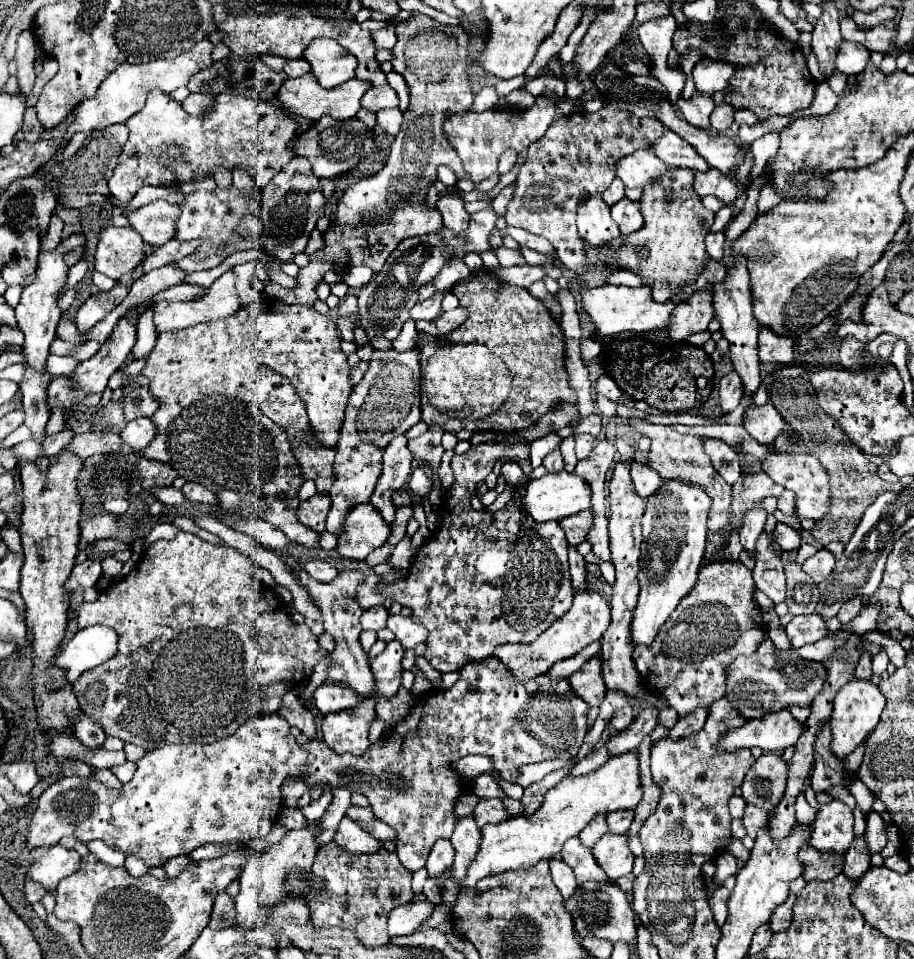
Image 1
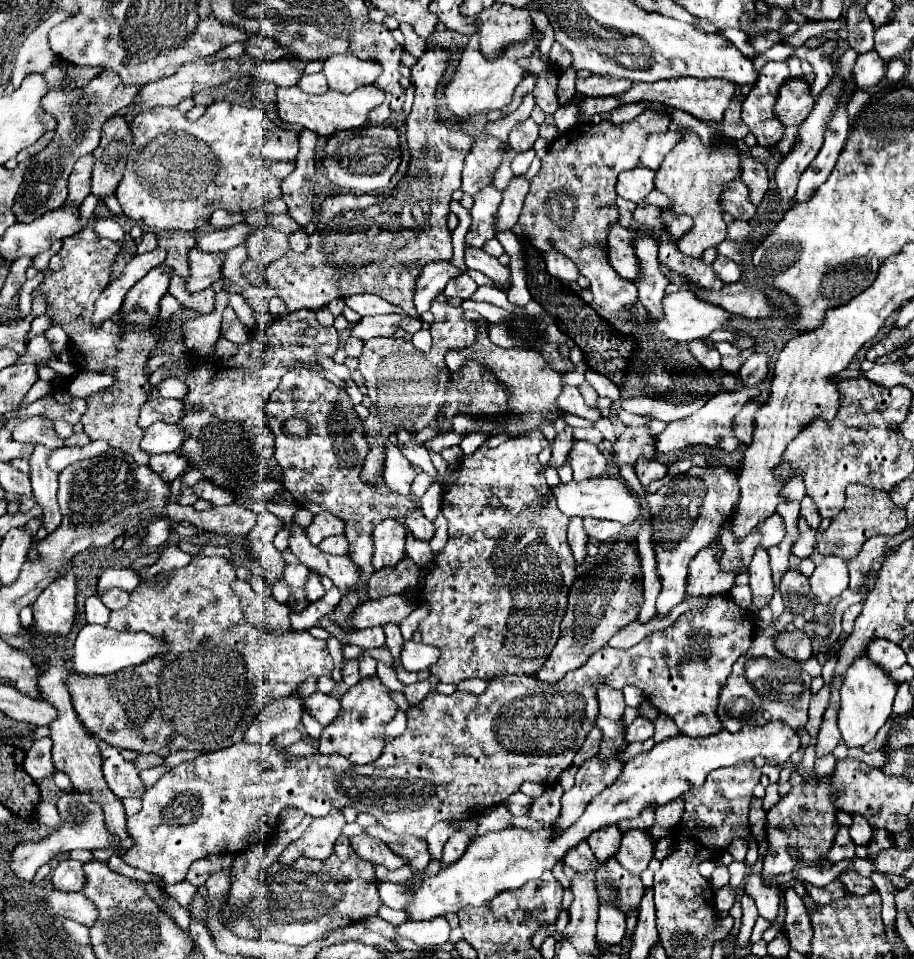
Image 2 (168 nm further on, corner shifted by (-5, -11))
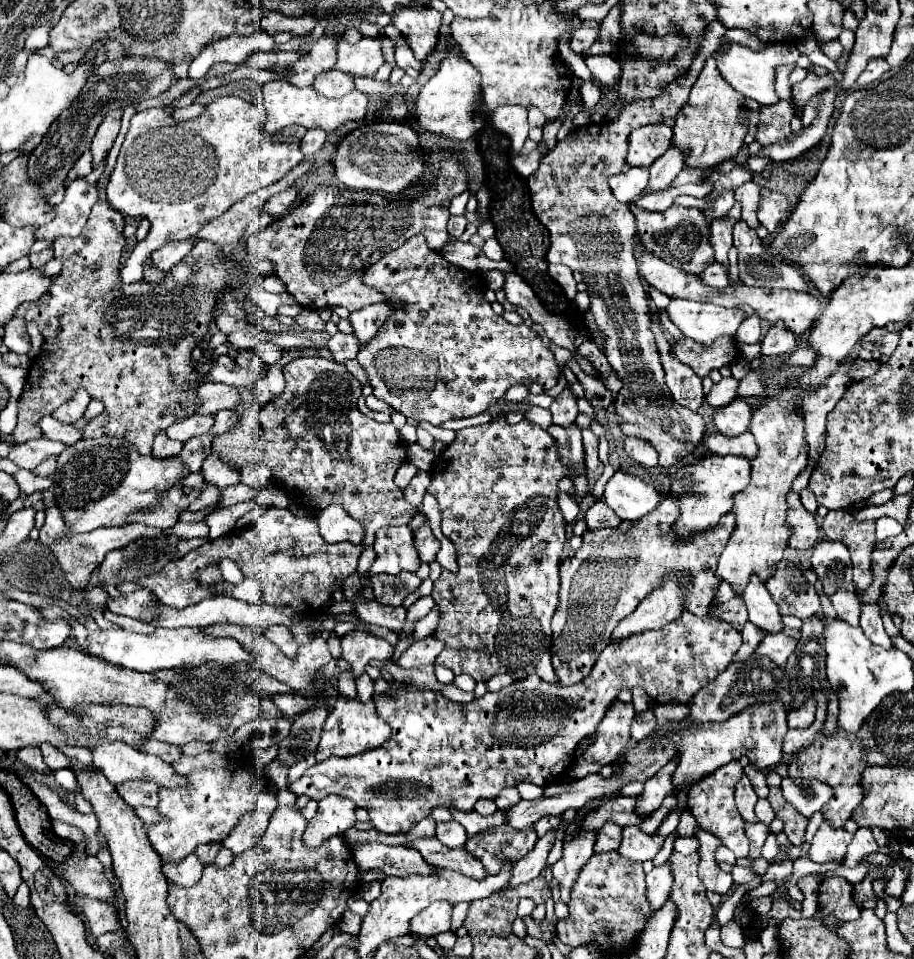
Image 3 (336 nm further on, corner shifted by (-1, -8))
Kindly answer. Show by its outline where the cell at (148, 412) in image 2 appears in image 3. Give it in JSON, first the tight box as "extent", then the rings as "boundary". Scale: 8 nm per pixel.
{"extent":[195,381,241,413],"boundary":[[[207,381],[199,387],[199,407],[195,413],[217,413],[221,409],[235,409],[241,403],[239,389],[225,383]]]}

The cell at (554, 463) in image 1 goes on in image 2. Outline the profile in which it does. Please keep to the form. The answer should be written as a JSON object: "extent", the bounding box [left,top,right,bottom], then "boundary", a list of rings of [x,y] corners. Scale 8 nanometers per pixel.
{"extent":[549,426,573,468],"boundary":[[[567,426],[561,434],[555,436],[555,440],[551,444],[553,446],[553,454],[551,454],[551,460],[549,460],[551,468],[561,468],[567,462],[571,444],[573,444],[573,428]]]}

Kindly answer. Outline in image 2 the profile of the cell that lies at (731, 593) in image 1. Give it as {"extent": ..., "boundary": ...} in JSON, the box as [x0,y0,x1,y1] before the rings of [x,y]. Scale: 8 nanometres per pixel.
{"extent":[11,594,755,884],"boundary":[[[709,594],[705,596],[709,602],[703,610],[695,610],[695,612],[687,612],[687,614],[681,614],[669,628],[661,630],[661,632],[653,632],[649,634],[647,638],[643,638],[639,644],[635,644],[633,648],[629,650],[615,650],[615,648],[609,648],[609,646],[603,646],[599,652],[595,652],[595,656],[591,656],[581,668],[575,668],[575,672],[567,672],[559,682],[541,682],[537,678],[531,678],[531,676],[511,676],[511,674],[505,674],[505,676],[495,676],[489,680],[489,686],[483,694],[475,696],[475,694],[469,694],[469,692],[453,692],[451,696],[443,696],[439,692],[433,692],[429,694],[421,704],[417,706],[411,706],[407,710],[407,730],[403,732],[403,736],[397,736],[395,740],[389,740],[385,744],[385,750],[383,754],[369,762],[369,764],[351,764],[349,760],[343,760],[343,756],[325,756],[325,754],[319,754],[319,752],[313,752],[309,756],[291,756],[285,752],[285,748],[277,750],[275,742],[269,742],[269,744],[247,744],[247,742],[239,742],[239,744],[233,744],[231,748],[227,750],[219,750],[219,752],[211,752],[211,754],[199,754],[195,760],[185,760],[181,762],[179,766],[171,768],[167,774],[163,774],[155,786],[147,788],[143,792],[143,808],[135,814],[135,816],[129,816],[127,818],[127,834],[129,838],[135,842],[129,850],[123,852],[121,848],[121,838],[111,834],[107,830],[107,824],[105,824],[105,818],[103,818],[103,810],[97,802],[91,800],[91,794],[89,792],[71,792],[71,794],[61,794],[59,800],[57,800],[57,810],[59,810],[59,816],[61,816],[61,826],[53,828],[45,838],[37,840],[37,842],[25,842],[25,844],[19,844],[15,850],[13,850],[13,858],[11,858],[11,868],[13,872],[23,878],[23,880],[33,880],[35,872],[47,864],[53,856],[57,854],[63,854],[63,852],[71,852],[71,850],[103,850],[103,848],[113,848],[115,854],[129,866],[133,868],[139,868],[139,870],[145,870],[149,874],[155,874],[159,876],[165,884],[177,884],[177,882],[183,882],[185,876],[187,876],[187,870],[191,866],[191,862],[199,860],[199,858],[207,858],[211,854],[239,854],[243,852],[245,848],[249,846],[255,846],[255,844],[267,844],[273,836],[273,826],[277,824],[277,816],[281,814],[281,810],[285,808],[299,808],[303,810],[305,814],[311,814],[311,816],[327,816],[329,810],[337,808],[345,808],[345,806],[351,806],[355,808],[357,812],[367,812],[367,814],[373,814],[377,818],[377,822],[381,826],[385,826],[387,830],[393,830],[393,832],[407,832],[407,834],[413,834],[417,838],[425,838],[425,834],[433,828],[433,824],[441,821],[461,821],[470,818],[478,818],[482,814],[483,808],[489,806],[489,804],[501,804],[505,802],[511,794],[515,794],[523,782],[537,782],[537,784],[543,784],[543,786],[549,786],[549,784],[555,784],[559,774],[563,770],[567,770],[571,764],[573,764],[573,756],[575,756],[575,750],[571,746],[563,746],[561,740],[557,742],[557,724],[595,724],[595,712],[591,710],[597,710],[597,696],[595,696],[595,688],[605,680],[605,676],[611,676],[611,686],[613,688],[623,688],[625,684],[631,684],[631,686],[637,686],[639,690],[643,690],[643,694],[647,698],[653,698],[653,702],[657,702],[657,710],[661,710],[663,714],[667,714],[681,730],[681,734],[685,736],[691,736],[691,738],[699,738],[699,736],[713,736],[717,732],[723,730],[723,722],[719,720],[717,716],[717,704],[719,704],[719,692],[721,688],[725,686],[729,674],[731,674],[731,666],[739,660],[739,656],[743,656],[747,652],[747,648],[751,646],[753,642],[753,634],[755,634],[755,622],[752,621],[755,618],[752,614],[743,608],[740,608],[731,600],[729,594]]]}

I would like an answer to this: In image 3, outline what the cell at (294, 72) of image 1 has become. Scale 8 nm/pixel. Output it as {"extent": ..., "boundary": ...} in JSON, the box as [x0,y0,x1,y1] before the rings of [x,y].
{"extent":[313,71,353,97],"boundary":[[[327,71],[317,77],[313,87],[325,97],[343,97],[353,91],[353,75],[343,71]]]}

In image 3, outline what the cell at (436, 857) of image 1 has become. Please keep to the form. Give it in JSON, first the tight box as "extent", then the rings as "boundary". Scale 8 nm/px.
{"extent":[437,821,467,847],"boundary":[[[447,821],[447,823],[437,823],[437,839],[447,845],[447,847],[463,847],[467,841],[467,833],[463,829],[463,825],[459,825],[457,821]]]}

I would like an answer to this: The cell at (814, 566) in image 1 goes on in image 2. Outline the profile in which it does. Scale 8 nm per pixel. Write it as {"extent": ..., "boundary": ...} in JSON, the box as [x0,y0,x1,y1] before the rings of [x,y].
{"extent":[809,556,849,604],"boundary":[[[839,556],[823,558],[823,562],[815,568],[815,572],[809,578],[809,586],[811,586],[815,600],[823,604],[839,596],[847,588],[847,584],[849,584],[847,564]]]}

